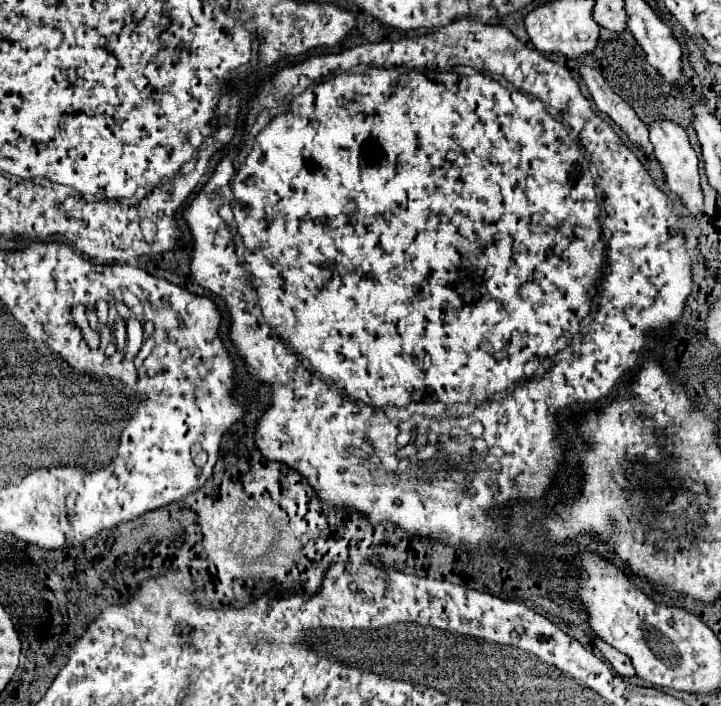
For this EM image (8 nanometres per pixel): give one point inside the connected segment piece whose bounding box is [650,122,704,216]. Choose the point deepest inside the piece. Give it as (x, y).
(679, 163)

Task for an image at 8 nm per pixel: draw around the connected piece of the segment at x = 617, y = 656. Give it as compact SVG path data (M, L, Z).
M596 638L596 648L602 652L602 656L612 664L612 668L620 674L620 676L634 676L634 666L630 666L630 658L626 658L626 654L614 650L610 644L602 642L600 638Z

